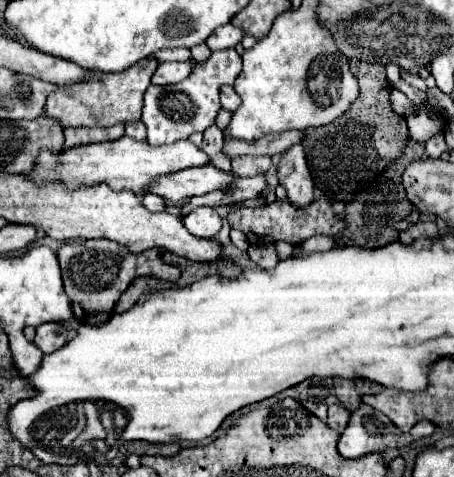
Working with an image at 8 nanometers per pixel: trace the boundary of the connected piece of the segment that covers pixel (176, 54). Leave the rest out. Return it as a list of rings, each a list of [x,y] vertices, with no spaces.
[[[160,49],[160,51],[154,53],[154,59],[158,63],[164,63],[164,61],[192,61],[188,49]]]

